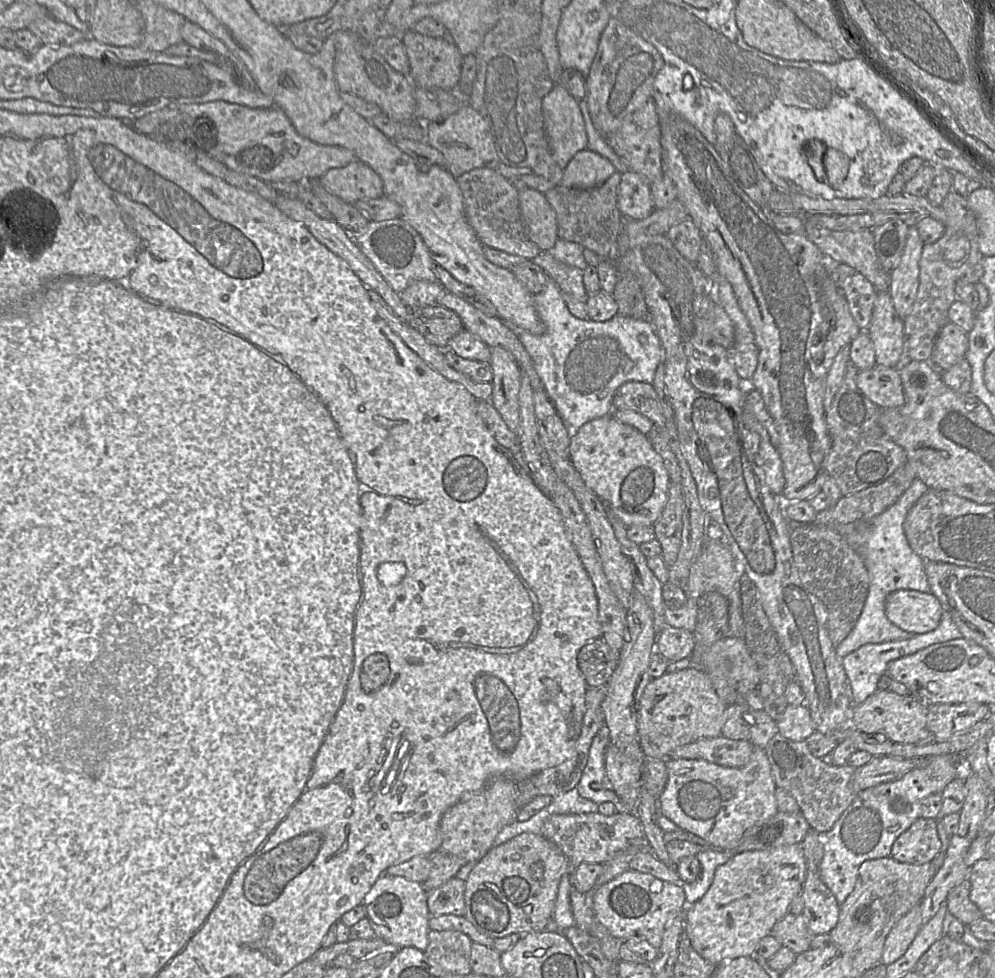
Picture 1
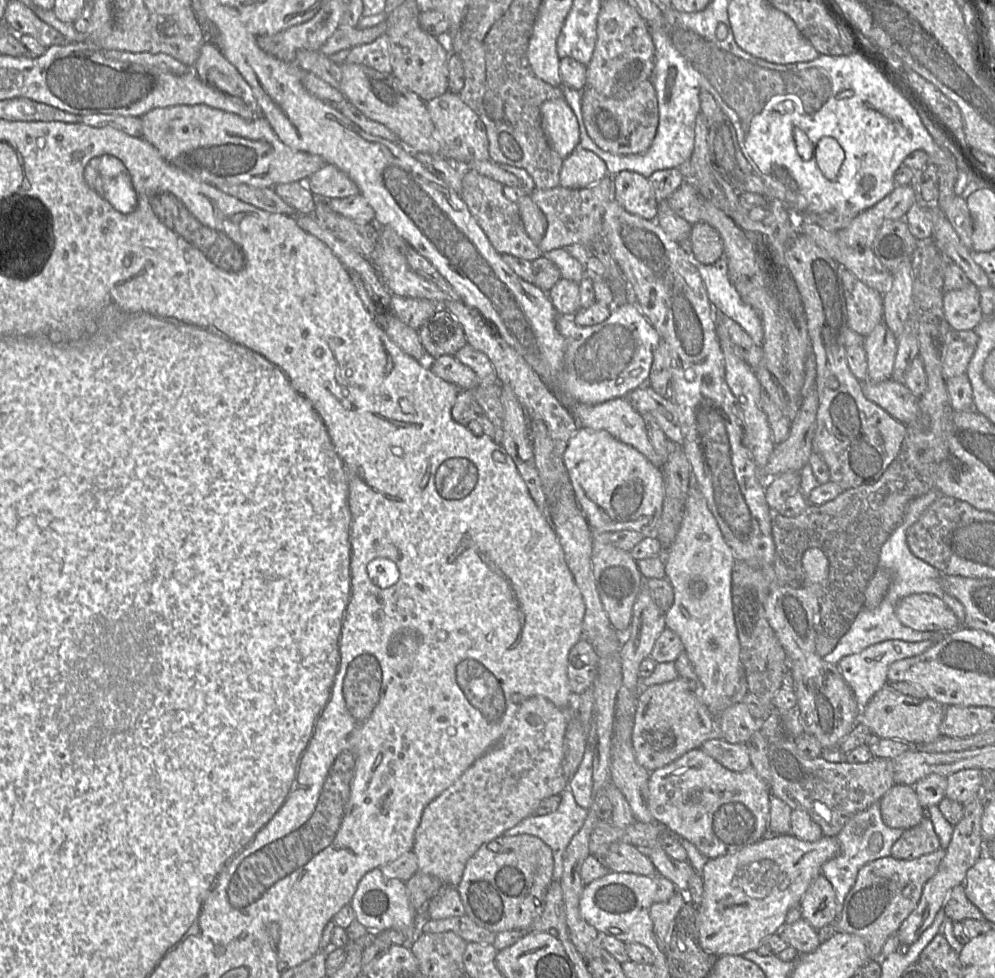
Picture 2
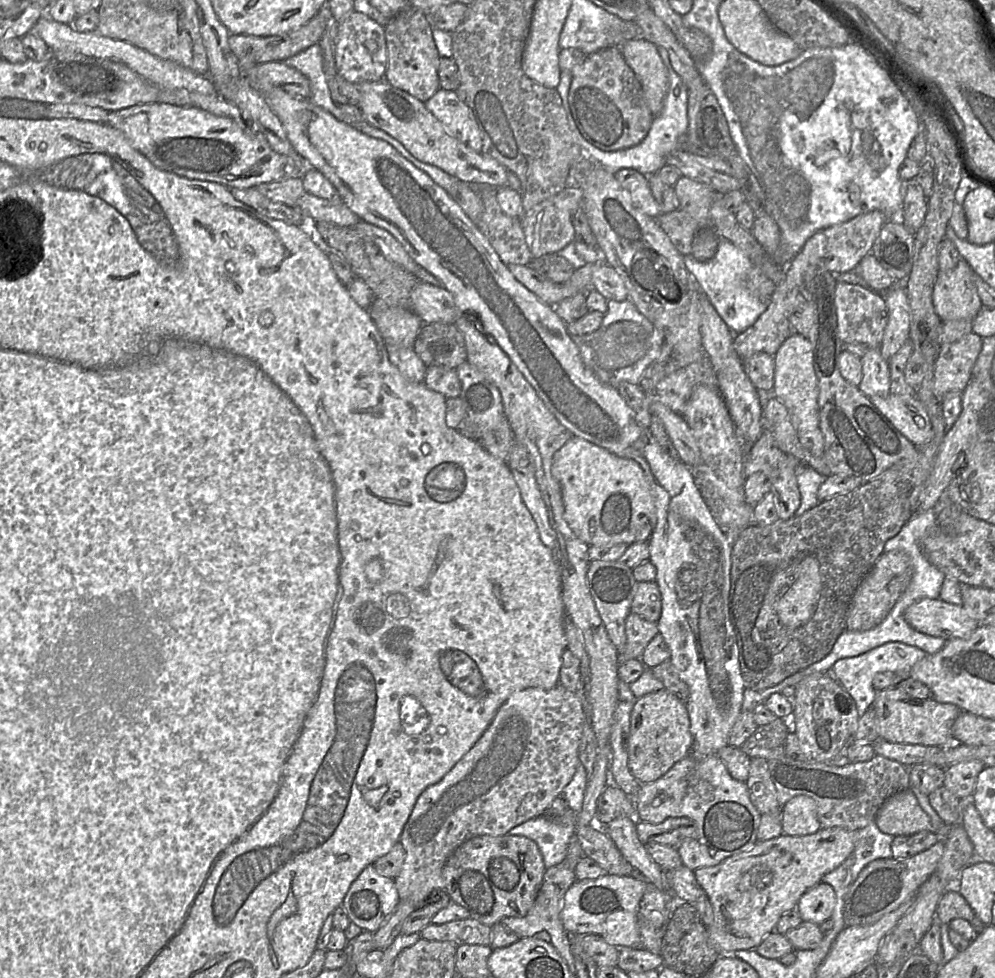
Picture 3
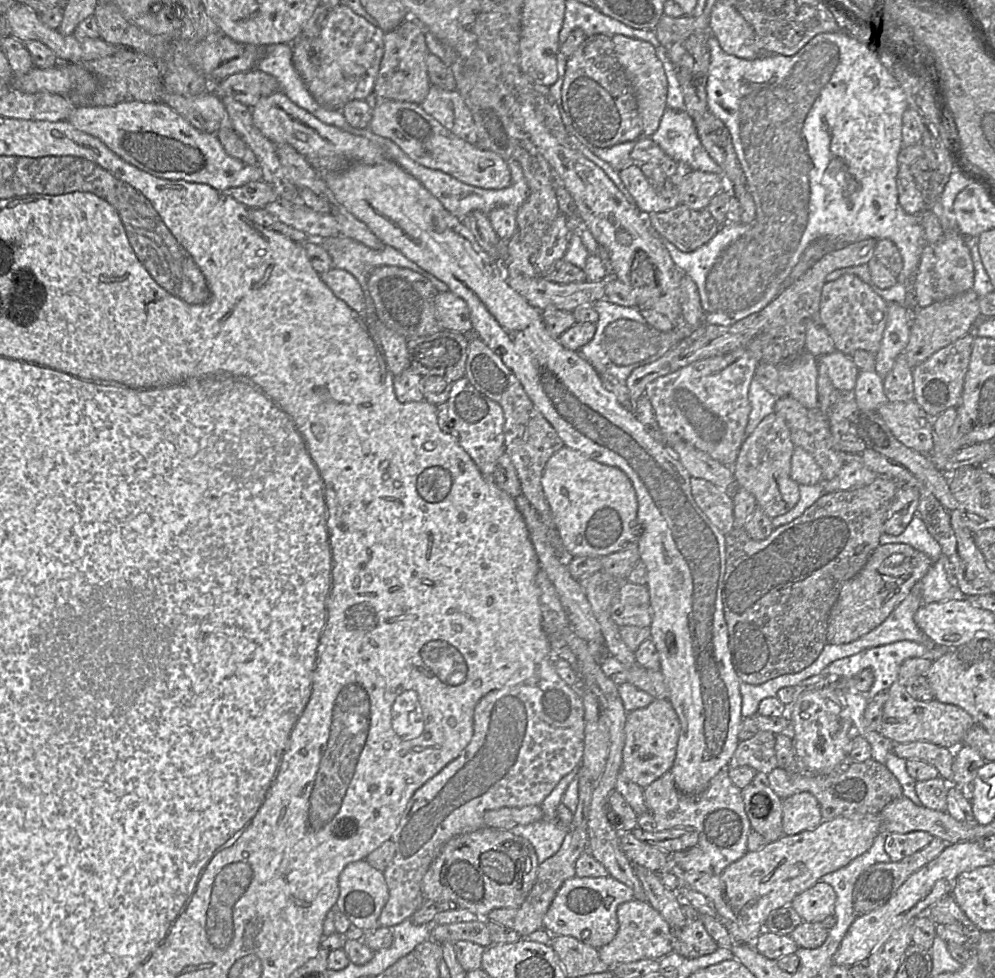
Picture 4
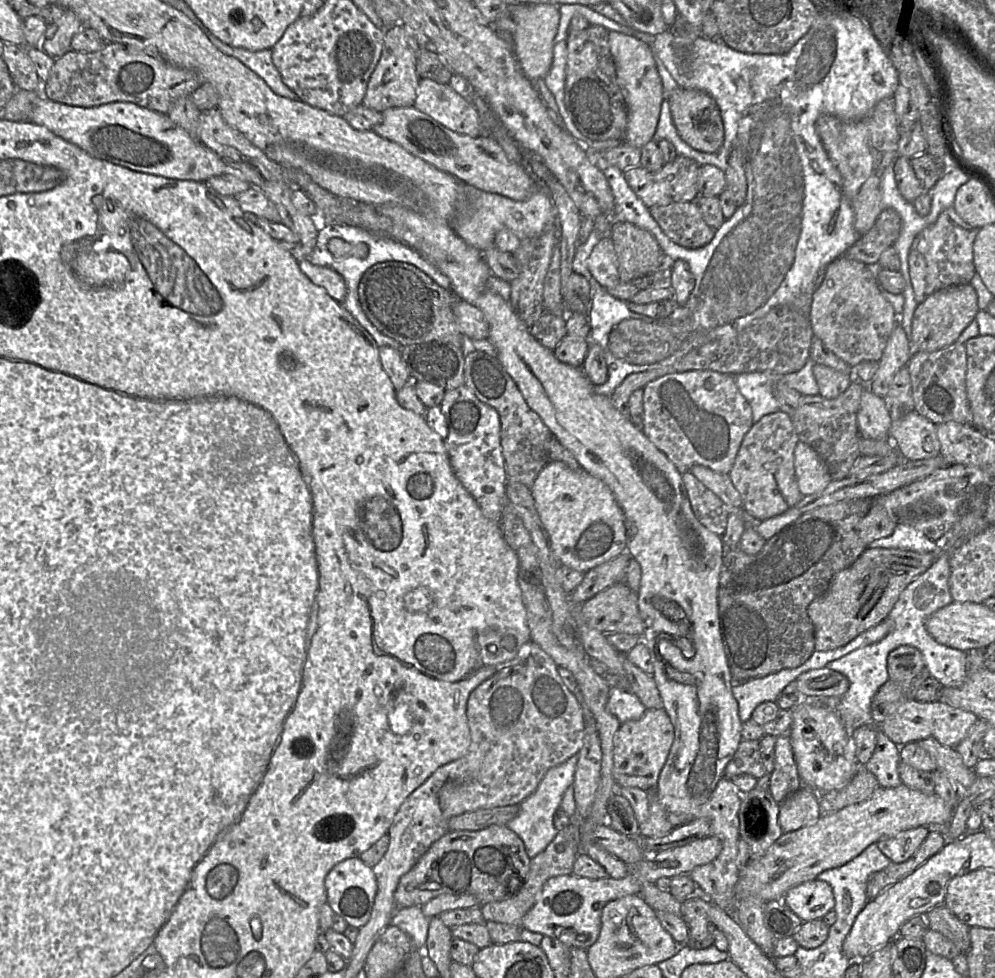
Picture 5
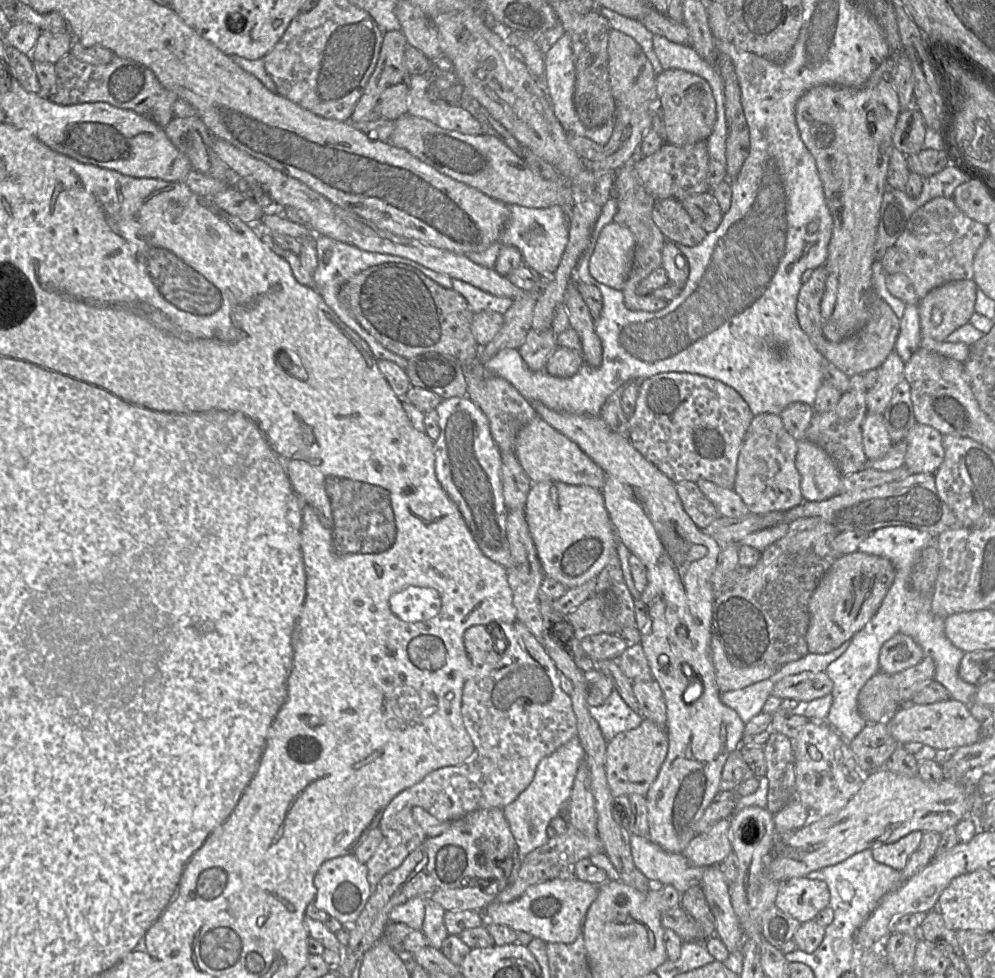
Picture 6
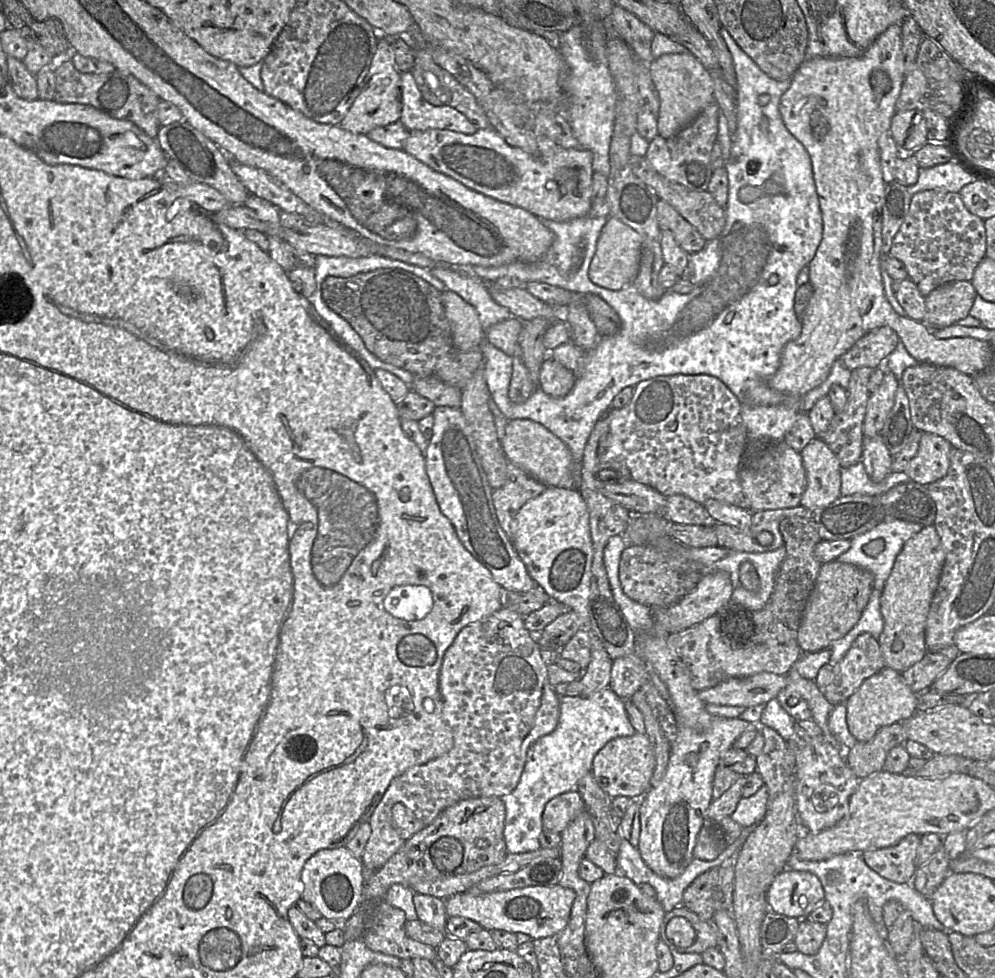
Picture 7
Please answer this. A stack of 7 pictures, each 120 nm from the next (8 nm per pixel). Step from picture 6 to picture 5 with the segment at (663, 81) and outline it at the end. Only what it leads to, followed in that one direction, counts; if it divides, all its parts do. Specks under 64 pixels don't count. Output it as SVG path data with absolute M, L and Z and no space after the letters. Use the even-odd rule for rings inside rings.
M679 87L667 100L677 132L689 146L705 153L715 153L720 149L724 142L724 127L720 110L710 95L700 90Z

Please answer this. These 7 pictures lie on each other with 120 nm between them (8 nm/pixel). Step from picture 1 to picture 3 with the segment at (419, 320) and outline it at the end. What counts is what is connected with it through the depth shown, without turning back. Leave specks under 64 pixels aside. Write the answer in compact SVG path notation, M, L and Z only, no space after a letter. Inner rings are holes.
M423 323L413 349L426 367L456 369L467 359L463 334L454 324Z

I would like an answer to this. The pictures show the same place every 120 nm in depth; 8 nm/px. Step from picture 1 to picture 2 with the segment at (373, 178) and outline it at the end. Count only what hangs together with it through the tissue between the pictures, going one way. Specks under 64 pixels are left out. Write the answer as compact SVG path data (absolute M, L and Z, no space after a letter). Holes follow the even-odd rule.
M325 164L306 181L307 188L318 198L330 200L359 195L357 185L336 166Z

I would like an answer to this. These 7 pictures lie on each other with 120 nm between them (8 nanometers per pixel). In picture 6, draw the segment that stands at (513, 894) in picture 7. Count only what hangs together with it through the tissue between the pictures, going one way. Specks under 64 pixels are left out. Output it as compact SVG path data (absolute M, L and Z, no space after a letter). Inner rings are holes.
M563 876L530 886L518 899L501 903L493 901L482 914L486 923L506 925L524 931L546 943L573 943L583 933L587 911L597 898L599 886L576 877Z

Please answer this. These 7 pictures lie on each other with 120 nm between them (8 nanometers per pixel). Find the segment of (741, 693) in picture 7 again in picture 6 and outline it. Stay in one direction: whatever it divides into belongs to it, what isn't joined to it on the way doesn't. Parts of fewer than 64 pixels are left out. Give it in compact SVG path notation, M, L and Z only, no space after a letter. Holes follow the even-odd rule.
M803 671L798 674L785 676L778 681L771 695L780 699L811 701L828 695L833 690L833 682L824 672Z

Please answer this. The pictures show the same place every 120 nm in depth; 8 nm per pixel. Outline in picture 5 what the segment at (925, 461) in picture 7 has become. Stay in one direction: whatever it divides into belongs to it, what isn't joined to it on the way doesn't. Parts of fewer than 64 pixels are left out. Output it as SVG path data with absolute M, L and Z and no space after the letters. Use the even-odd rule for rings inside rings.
M915 410L891 422L889 437L902 459L915 461L940 455L937 425Z

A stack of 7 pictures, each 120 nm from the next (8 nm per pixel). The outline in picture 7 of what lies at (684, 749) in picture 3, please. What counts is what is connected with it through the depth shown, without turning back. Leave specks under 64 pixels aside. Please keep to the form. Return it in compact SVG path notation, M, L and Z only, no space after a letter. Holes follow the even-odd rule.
M635 732L632 736L621 736L609 741L595 756L591 772L599 787L611 798L625 796L641 800L650 788L654 768L655 756L647 735Z

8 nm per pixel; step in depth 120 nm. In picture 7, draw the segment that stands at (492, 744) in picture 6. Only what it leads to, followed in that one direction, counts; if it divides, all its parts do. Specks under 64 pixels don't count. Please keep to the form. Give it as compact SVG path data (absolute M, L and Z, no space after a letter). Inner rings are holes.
M506 605L459 631L444 654L439 673L442 714L453 733L453 747L436 759L407 769L391 781L368 820L371 835L361 858L366 869L377 871L405 843L392 823L391 810L394 804L403 804L427 826L444 809L461 800L491 796L501 798L515 789L529 747L551 733L558 724L560 697L549 683L548 662L536 635L525 628L523 617Z

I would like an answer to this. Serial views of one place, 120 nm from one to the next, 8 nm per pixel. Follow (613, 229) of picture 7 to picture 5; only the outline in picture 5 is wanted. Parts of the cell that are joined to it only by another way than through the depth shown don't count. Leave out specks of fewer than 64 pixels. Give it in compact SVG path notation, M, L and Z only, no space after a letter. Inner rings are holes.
M603 237L595 245L588 257L588 269L604 288L613 288L620 282L617 255L610 237Z

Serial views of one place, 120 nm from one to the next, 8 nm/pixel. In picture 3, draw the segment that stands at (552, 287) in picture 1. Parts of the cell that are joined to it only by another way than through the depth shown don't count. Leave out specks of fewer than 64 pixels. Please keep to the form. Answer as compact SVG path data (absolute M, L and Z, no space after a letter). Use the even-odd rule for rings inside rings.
M628 298L624 301L608 300L607 312L604 314L600 327L589 334L573 335L572 340L579 348L584 365L590 369L603 383L614 388L621 382L638 384L646 368L659 356L659 335L653 323L644 316Z

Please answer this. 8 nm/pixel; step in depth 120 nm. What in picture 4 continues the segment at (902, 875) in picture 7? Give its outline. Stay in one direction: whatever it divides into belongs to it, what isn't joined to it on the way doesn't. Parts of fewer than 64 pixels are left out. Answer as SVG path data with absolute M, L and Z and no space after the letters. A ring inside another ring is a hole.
M914 831L906 834L889 833L885 839L884 849L892 862L899 862L926 847L933 838L925 831Z

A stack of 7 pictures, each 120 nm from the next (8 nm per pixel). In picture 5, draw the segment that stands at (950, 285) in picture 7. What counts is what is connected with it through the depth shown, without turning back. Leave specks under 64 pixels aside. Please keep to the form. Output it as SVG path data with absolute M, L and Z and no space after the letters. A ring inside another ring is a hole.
M969 284L950 286L929 295L918 304L912 319L911 344L914 351L934 352L956 342L979 311L978 295Z

